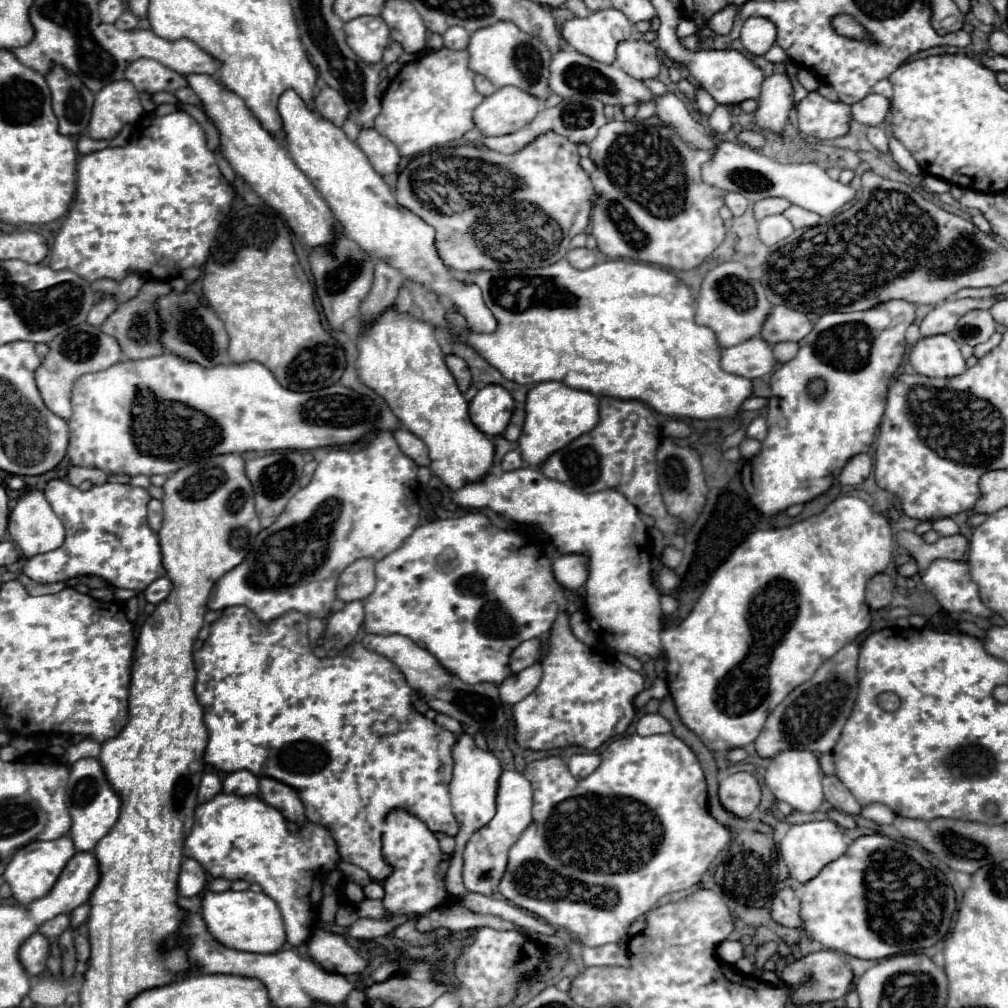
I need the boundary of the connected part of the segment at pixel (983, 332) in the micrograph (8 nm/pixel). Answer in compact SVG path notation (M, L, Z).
M974 309L968 311L962 319L958 319L956 329L950 333L950 337L958 345L980 345L988 341L996 333L996 321L992 319L990 311L986 309Z

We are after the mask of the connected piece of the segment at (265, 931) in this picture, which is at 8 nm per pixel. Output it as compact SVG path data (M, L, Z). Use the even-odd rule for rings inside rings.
M206 891L202 899L202 917L210 933L226 947L248 953L276 953L286 943L286 931L282 927L282 915L278 905L266 893L254 891Z

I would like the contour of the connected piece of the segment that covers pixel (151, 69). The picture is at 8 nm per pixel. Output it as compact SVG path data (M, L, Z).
M146 57L136 59L128 65L126 79L130 79L130 83L138 87L138 91L148 91L148 93L158 93L158 91L172 93L180 87L186 87L186 79L180 73Z

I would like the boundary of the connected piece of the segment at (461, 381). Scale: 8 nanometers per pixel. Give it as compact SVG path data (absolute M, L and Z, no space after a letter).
M446 355L446 365L448 365L450 373L454 375L454 379L458 383L458 389L464 393L470 387L470 383L472 383L472 377L470 377L466 361L456 357L456 355Z

